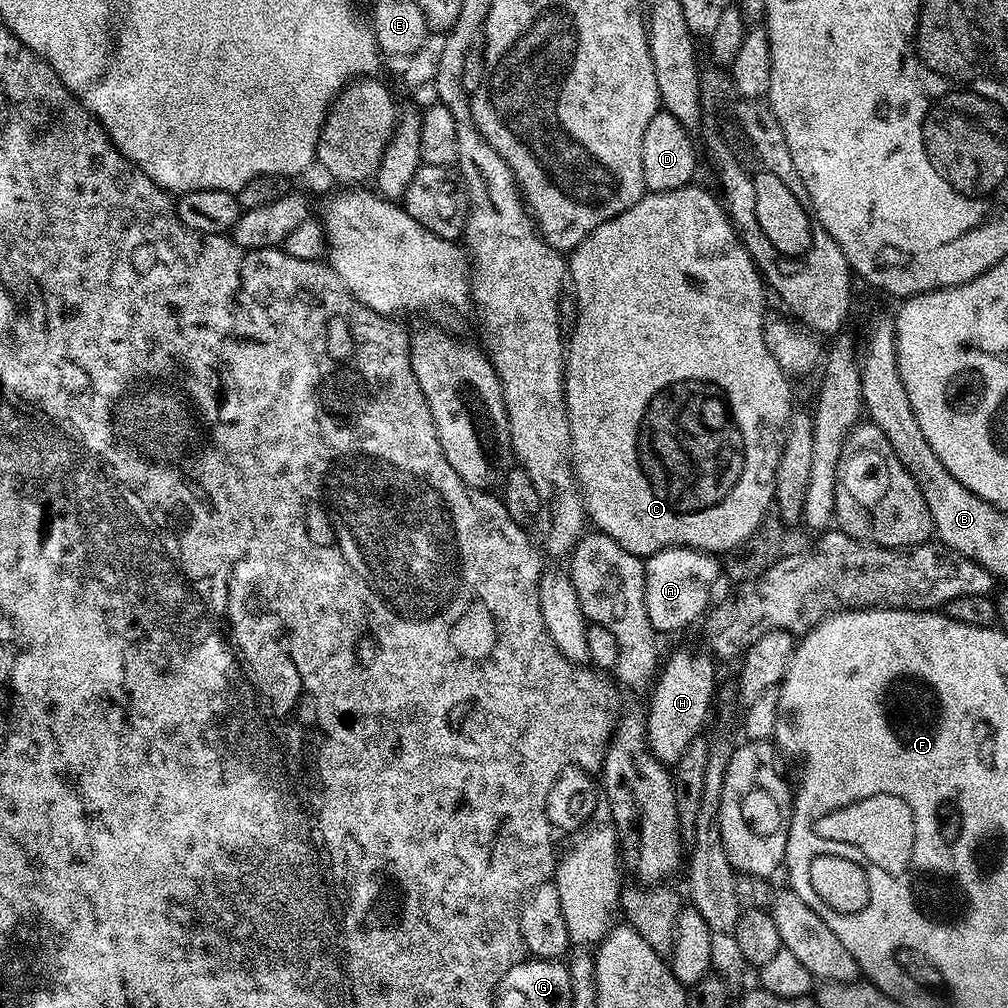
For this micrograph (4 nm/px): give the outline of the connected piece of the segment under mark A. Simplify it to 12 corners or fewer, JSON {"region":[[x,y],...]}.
{"region":[[696,548],[644,560],[646,614],[657,634],[709,611],[722,564]]}

